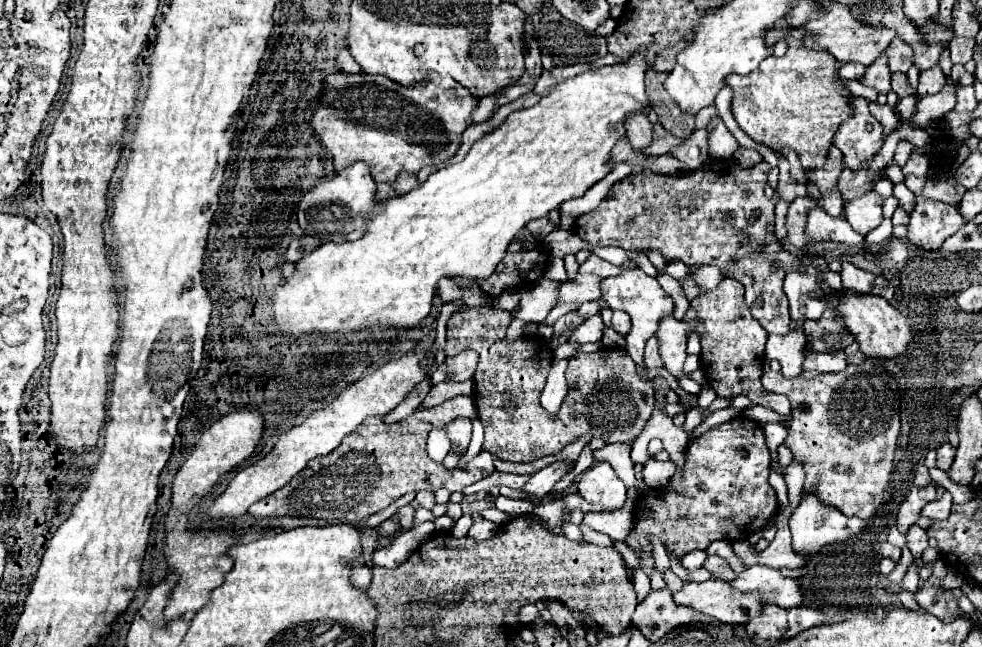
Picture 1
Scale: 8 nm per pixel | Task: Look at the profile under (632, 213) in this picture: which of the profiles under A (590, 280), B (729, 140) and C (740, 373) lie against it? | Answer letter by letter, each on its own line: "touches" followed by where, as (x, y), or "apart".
A: apart
B: touches (721, 158)
C: touches (747, 305)

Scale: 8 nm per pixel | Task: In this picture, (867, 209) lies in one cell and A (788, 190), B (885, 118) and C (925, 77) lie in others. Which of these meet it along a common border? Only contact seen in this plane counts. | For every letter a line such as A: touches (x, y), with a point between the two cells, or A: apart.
A: apart
B: apart
C: apart

